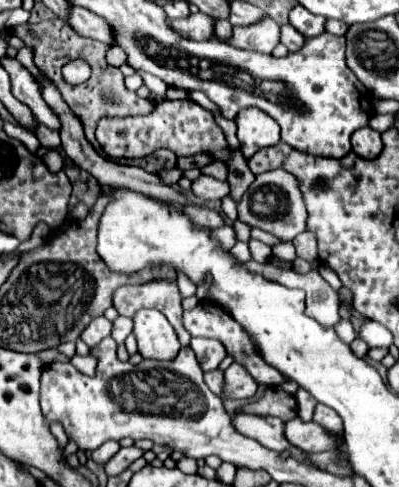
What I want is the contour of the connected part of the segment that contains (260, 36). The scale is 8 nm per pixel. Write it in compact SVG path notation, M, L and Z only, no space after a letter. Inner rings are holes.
M269 18L265 24L253 24L253 28L233 28L233 38L229 44L243 50L271 54L279 44L279 36L279 26Z

